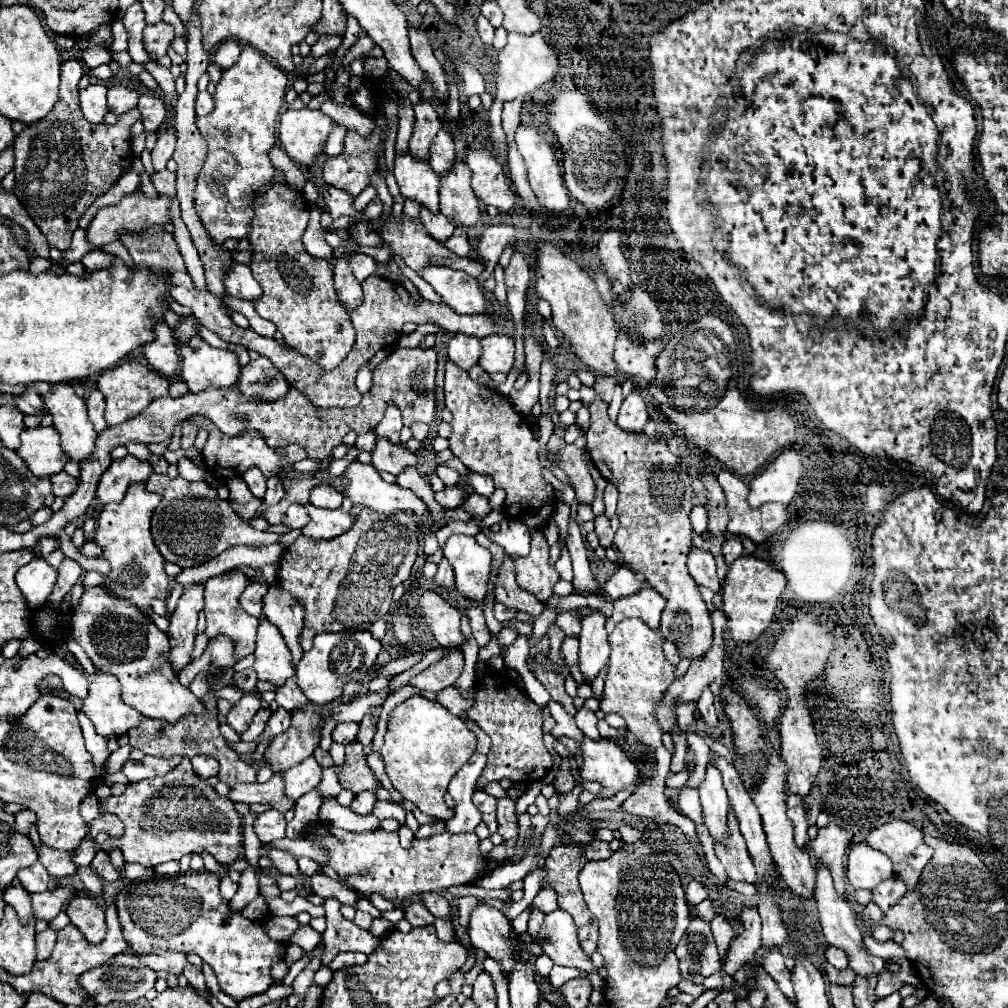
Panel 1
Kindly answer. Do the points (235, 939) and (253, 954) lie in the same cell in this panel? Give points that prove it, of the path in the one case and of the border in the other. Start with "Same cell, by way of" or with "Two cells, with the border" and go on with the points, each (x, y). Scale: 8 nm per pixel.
Same cell, by way of (244, 946)

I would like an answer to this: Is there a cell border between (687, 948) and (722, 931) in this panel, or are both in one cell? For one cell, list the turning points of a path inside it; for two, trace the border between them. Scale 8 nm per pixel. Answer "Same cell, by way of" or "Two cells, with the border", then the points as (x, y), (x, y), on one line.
Two cells, with the border (710, 923), (712, 933), (718, 948), (720, 959), (723, 960)

